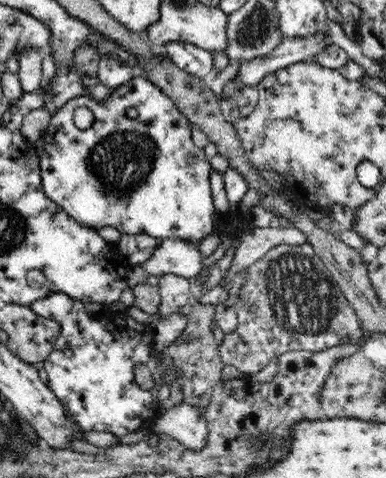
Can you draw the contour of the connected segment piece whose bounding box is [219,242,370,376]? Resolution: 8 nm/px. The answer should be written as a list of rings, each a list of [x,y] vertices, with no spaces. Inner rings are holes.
[[[310,243],[279,244],[268,250],[258,262],[250,264],[246,270],[247,281],[240,288],[234,305],[237,328],[226,333],[219,345],[223,365],[230,368],[233,366],[241,373],[253,376],[264,369],[272,358],[279,358],[288,351],[320,352],[331,346],[369,338],[370,334],[363,328],[360,329],[358,315],[344,296],[344,292]]]

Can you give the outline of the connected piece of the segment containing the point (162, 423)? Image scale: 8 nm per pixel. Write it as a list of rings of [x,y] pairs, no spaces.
[[[184,399],[157,417],[151,424],[154,433],[168,434],[178,440],[187,450],[202,450],[206,446],[208,428],[205,416]]]

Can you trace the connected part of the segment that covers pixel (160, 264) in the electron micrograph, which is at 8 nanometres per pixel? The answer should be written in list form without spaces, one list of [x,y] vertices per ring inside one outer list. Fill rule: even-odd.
[[[160,239],[152,256],[140,264],[152,276],[175,274],[182,278],[197,277],[202,270],[202,253],[198,241]]]

